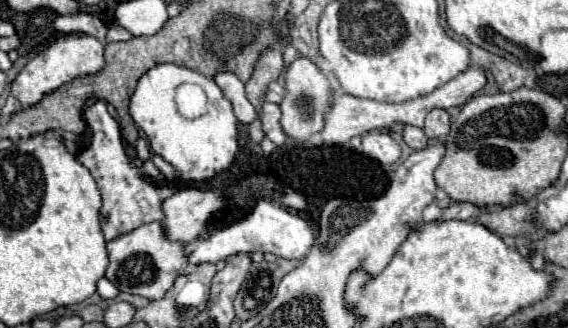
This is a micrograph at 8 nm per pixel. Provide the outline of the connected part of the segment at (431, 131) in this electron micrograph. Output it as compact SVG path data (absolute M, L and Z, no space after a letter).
M433 109L425 117L425 127L423 127L427 137L445 137L451 131L451 117L445 109Z

